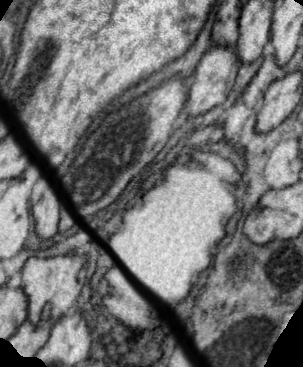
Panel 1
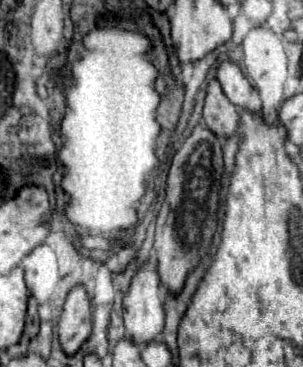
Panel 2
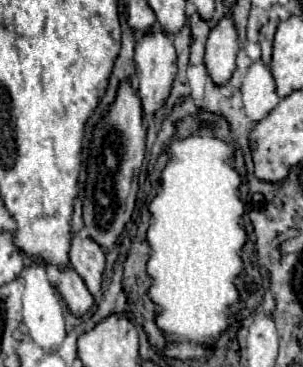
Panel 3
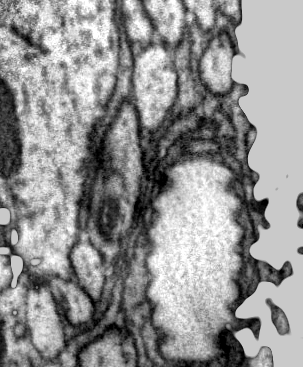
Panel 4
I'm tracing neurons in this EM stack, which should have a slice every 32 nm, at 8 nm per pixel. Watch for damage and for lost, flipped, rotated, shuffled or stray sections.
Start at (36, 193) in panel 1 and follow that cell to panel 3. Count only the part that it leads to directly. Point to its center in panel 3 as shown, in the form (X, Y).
(68, 282)

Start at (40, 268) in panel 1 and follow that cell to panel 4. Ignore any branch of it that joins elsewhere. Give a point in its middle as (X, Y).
(109, 365)

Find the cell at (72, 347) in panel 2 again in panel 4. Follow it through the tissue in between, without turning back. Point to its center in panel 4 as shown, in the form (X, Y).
(217, 68)

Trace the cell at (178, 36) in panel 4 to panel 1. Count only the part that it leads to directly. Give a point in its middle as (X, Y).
(254, 21)

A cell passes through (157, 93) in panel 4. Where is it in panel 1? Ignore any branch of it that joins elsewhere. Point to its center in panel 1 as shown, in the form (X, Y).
(215, 77)

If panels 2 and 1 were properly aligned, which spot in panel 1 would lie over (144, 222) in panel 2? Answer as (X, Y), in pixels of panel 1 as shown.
(164, 165)

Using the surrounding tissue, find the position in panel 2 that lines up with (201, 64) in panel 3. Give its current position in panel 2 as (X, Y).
(98, 301)

